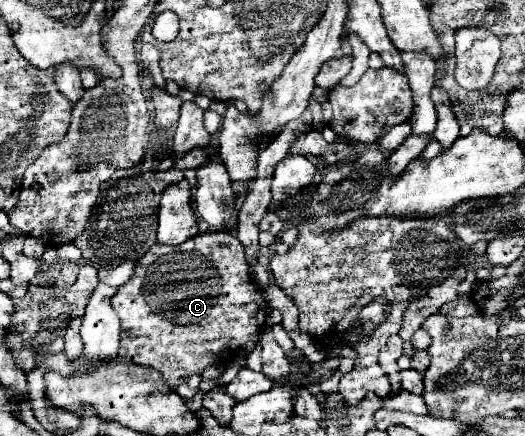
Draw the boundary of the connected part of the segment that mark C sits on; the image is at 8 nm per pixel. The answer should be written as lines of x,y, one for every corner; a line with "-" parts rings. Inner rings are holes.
206,232
180,246
154,244
134,266
126,284
112,296
112,306
122,322
120,360
128,364
156,368
176,390
178,380
202,374
210,366
226,364
248,342
258,342
268,318
268,304
260,288
252,284
250,266
246,268
244,246
230,232

